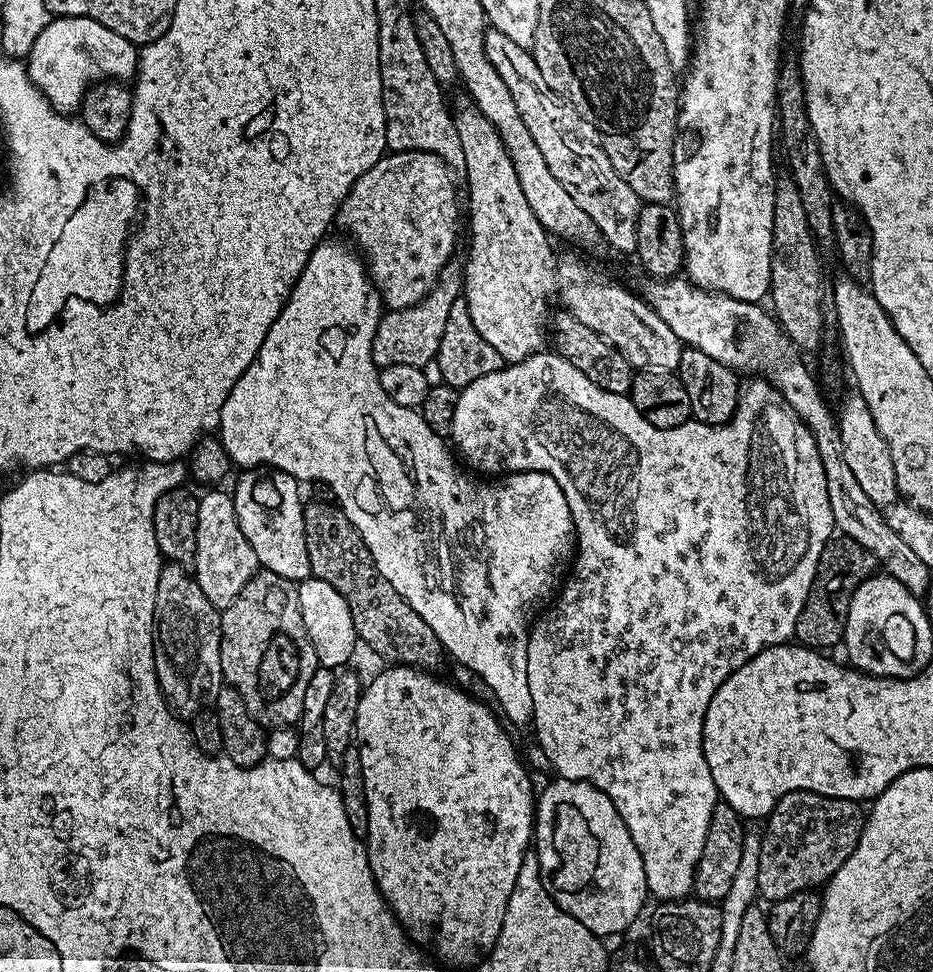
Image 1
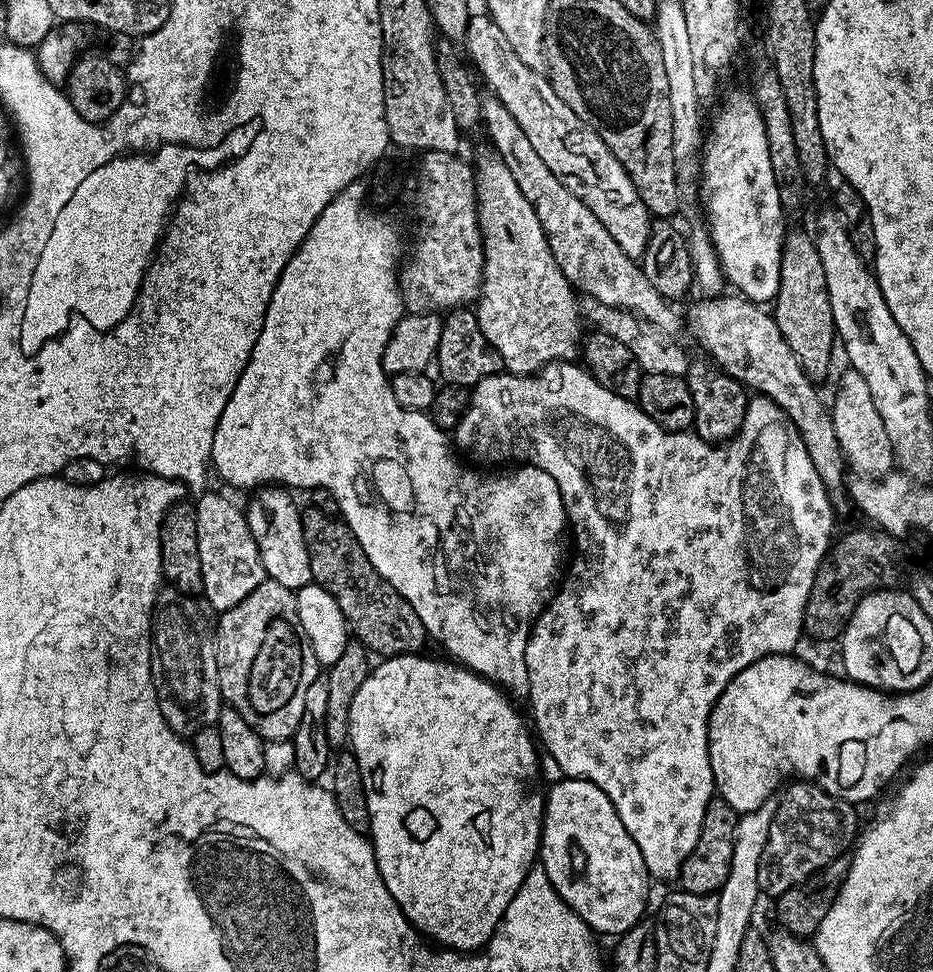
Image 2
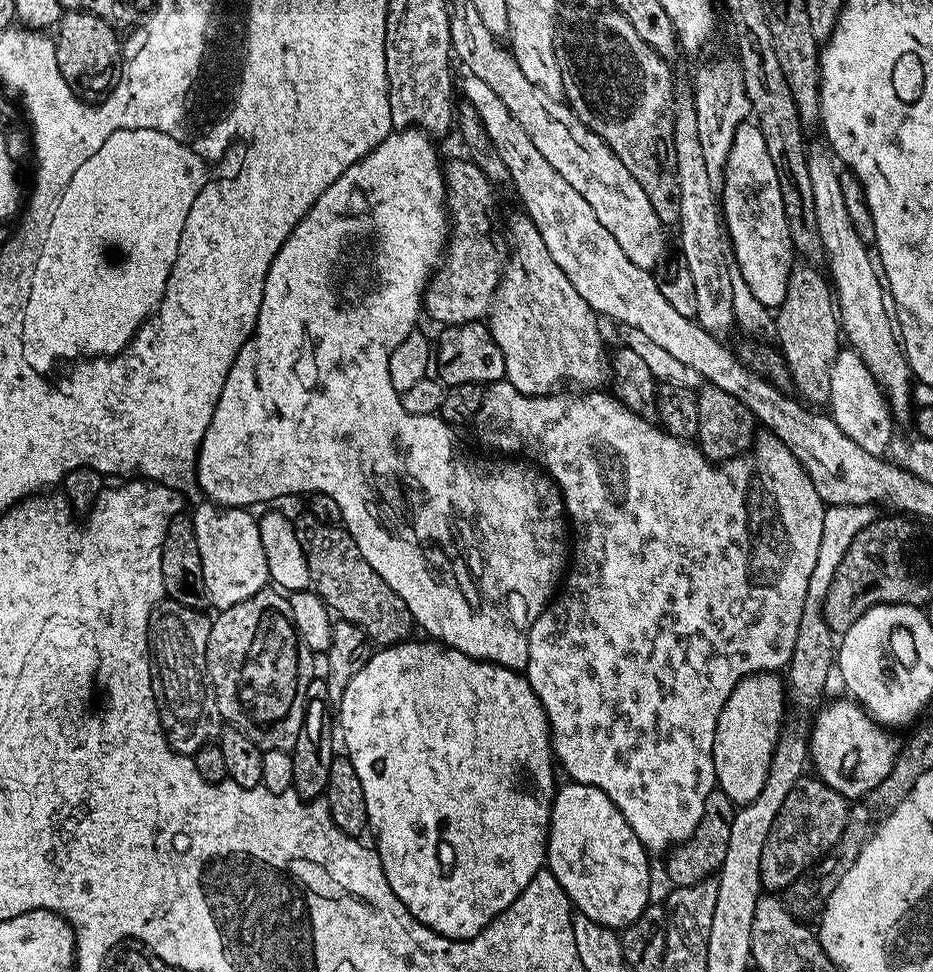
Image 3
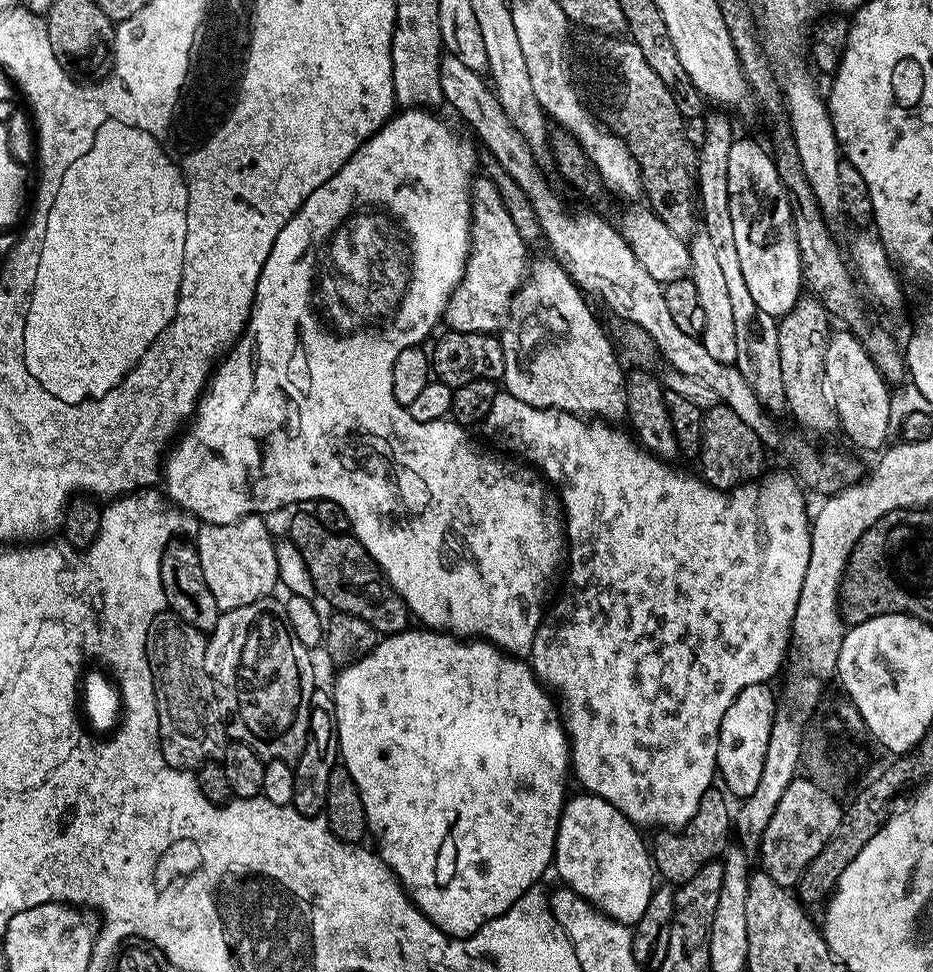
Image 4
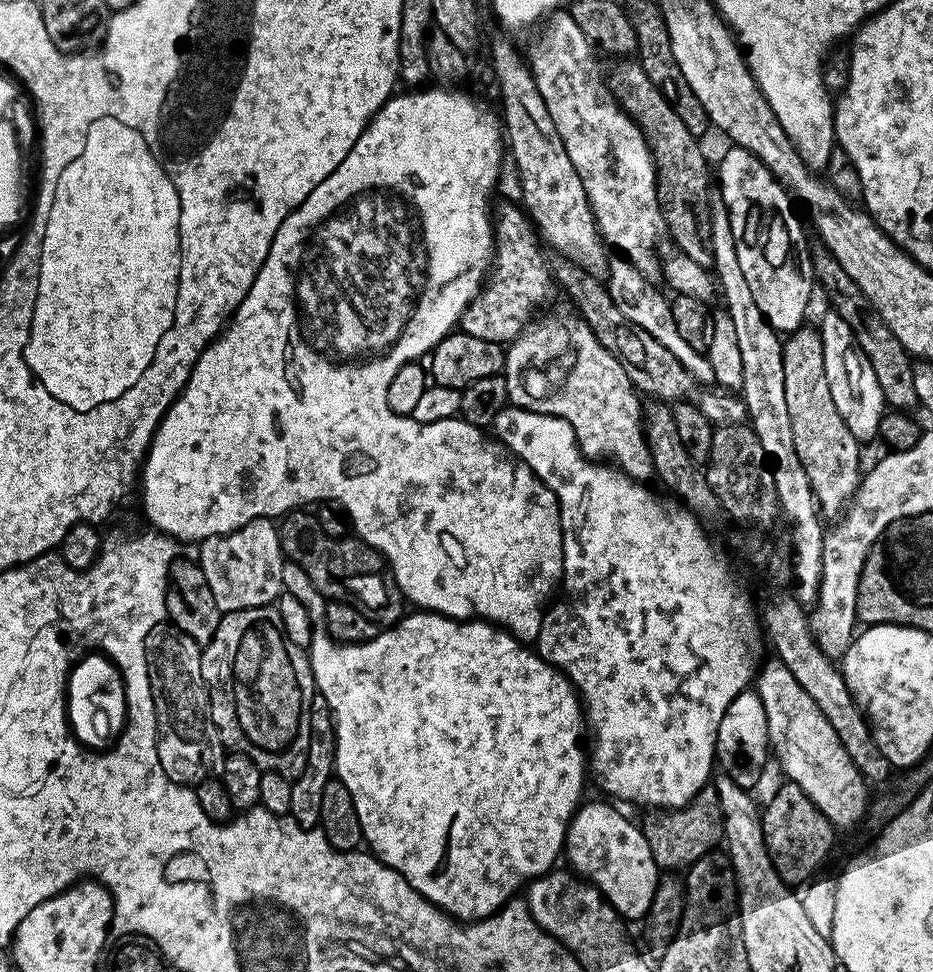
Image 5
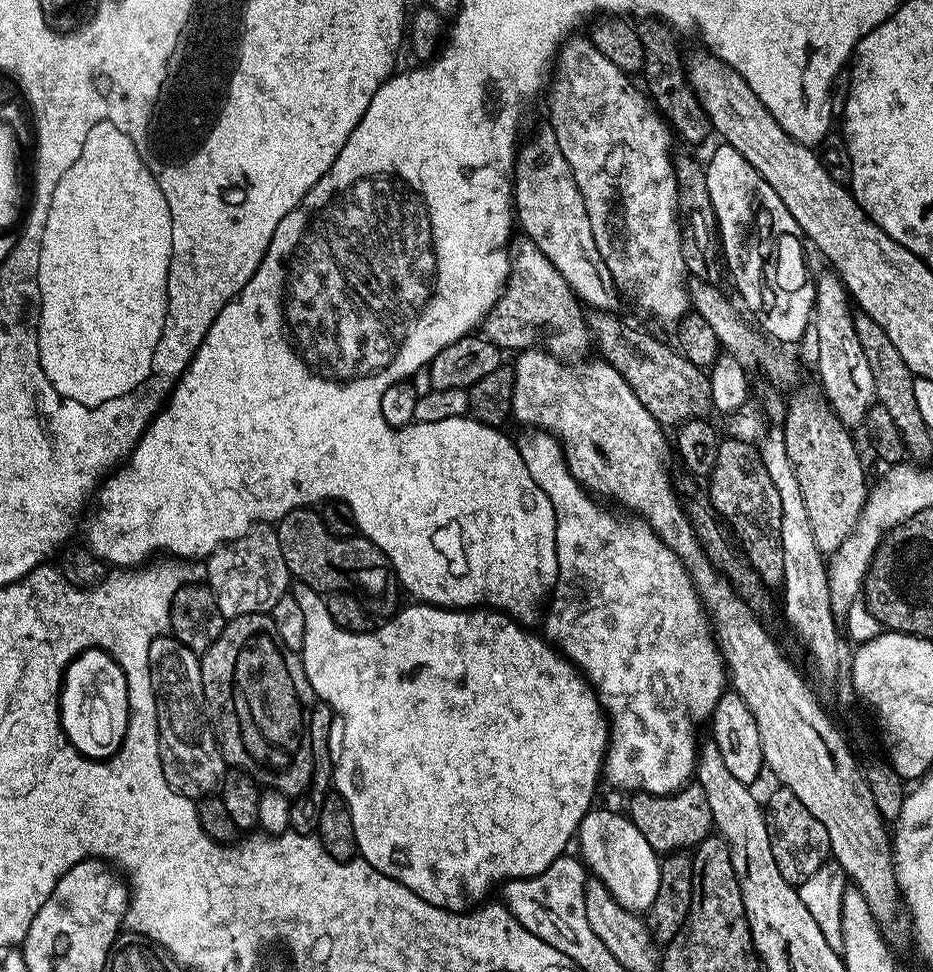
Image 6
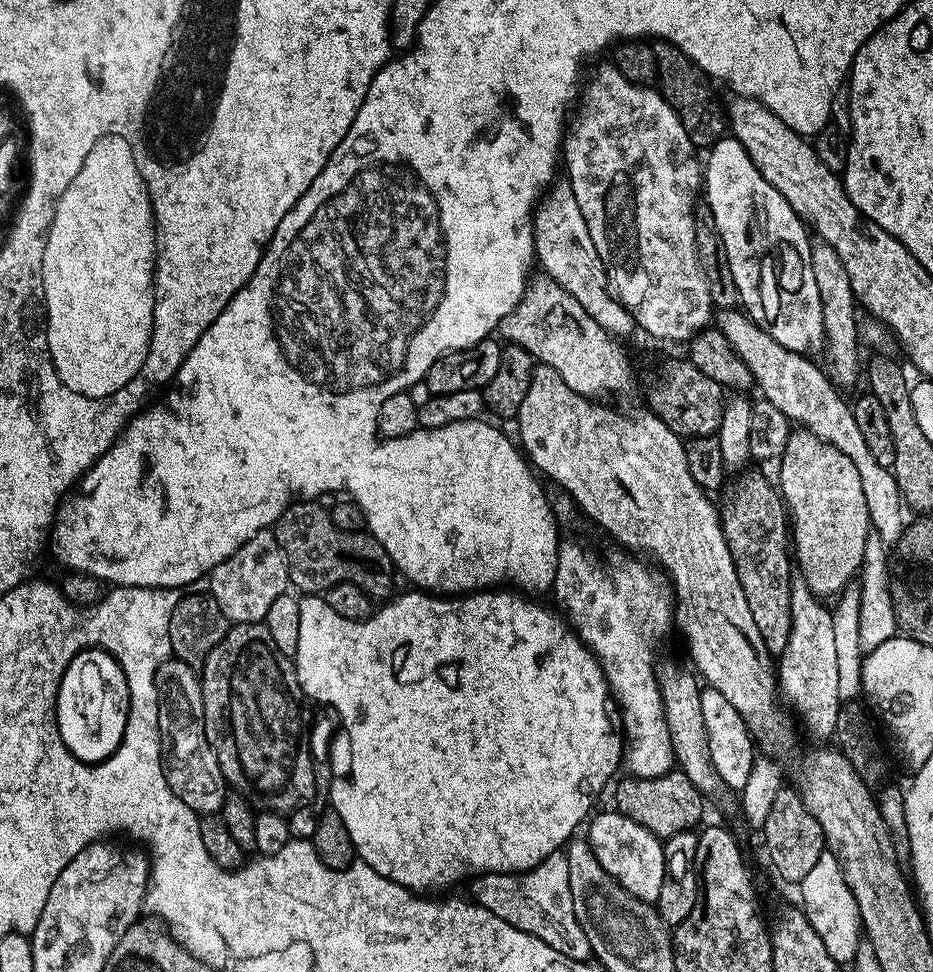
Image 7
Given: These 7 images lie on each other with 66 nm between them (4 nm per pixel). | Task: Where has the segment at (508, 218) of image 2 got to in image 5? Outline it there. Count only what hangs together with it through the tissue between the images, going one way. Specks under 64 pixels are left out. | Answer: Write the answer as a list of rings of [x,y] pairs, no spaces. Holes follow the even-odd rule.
[[[536,318],[525,324],[515,340],[507,345],[502,375],[508,391],[508,404],[511,407],[565,420],[572,427],[576,443],[585,457],[603,458],[637,482],[647,481],[647,476],[653,475],[650,450],[648,443],[644,441],[641,397],[630,378],[626,378],[622,362],[618,362],[618,358],[614,358],[614,354],[610,354],[610,350],[606,350],[606,346],[602,346],[598,338],[594,338],[590,326],[584,320]]]

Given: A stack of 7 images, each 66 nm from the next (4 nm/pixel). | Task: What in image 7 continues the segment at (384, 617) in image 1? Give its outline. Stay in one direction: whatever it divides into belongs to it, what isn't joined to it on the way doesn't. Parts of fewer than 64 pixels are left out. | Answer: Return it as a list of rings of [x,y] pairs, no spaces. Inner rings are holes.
[[[291,504],[275,522],[276,541],[288,560],[291,587],[300,594],[323,594],[339,584],[356,584],[373,598],[387,597],[393,591],[394,569],[384,547],[367,531],[347,532],[334,526],[329,509],[320,504]]]

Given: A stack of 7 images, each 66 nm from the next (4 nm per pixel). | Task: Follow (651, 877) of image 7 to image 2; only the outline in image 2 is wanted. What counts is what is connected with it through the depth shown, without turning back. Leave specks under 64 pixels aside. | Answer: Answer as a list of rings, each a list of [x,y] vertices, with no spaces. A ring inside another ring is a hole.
[[[560,778],[552,789],[547,789],[544,819],[540,826],[538,864],[546,870],[546,878],[550,878],[554,890],[564,899],[566,906],[574,909],[593,933],[609,932],[612,938],[619,937],[621,932],[633,928],[645,915],[650,877],[646,862],[642,862],[642,850],[638,850],[638,842],[634,842],[626,826],[622,826],[622,818],[618,818],[618,810],[614,810],[610,798],[606,798],[594,782]]]

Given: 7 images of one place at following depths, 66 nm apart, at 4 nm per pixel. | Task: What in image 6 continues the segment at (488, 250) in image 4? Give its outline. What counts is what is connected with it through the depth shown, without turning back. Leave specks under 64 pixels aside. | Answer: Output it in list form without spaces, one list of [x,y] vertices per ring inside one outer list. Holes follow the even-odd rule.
[[[520,234],[511,241],[508,282],[496,305],[484,317],[482,335],[501,350],[542,346],[543,351],[565,362],[583,357],[588,344],[590,348],[588,318],[581,301],[576,299],[566,278],[558,274],[554,262],[550,262],[528,236]]]

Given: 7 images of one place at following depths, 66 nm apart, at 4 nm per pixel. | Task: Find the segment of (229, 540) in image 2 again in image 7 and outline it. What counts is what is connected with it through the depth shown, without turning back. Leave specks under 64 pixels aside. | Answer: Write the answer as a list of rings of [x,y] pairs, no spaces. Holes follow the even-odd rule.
[[[265,530],[254,534],[230,558],[212,569],[210,594],[218,602],[218,610],[232,624],[259,624],[266,618],[266,610],[274,598],[289,591],[288,560],[278,546],[275,531]]]

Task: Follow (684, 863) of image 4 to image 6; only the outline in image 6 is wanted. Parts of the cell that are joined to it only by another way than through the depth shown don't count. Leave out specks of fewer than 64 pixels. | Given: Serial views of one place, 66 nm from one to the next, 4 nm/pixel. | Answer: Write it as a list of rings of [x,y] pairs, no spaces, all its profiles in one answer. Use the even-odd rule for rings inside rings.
[[[695,782],[685,784],[683,788],[679,788],[669,796],[655,796],[649,792],[633,792],[627,799],[626,815],[628,819],[634,826],[638,826],[642,838],[646,838],[646,842],[650,842],[650,846],[657,854],[695,849],[696,845],[702,843],[713,831],[712,811],[710,810],[710,801],[706,799],[706,790],[702,790],[702,786]]]

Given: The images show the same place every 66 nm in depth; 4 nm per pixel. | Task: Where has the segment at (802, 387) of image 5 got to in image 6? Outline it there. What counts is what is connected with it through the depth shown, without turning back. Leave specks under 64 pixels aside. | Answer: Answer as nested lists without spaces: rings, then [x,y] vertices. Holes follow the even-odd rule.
[[[819,395],[796,396],[789,399],[784,414],[784,441],[786,454],[798,478],[798,486],[802,492],[802,502],[806,504],[806,518],[810,520],[810,530],[814,534],[814,542],[821,553],[831,554],[846,542],[846,538],[854,530],[858,518],[862,514],[864,504],[868,501],[870,480],[864,477],[864,464],[860,461],[860,452],[852,441],[853,436],[832,410],[826,407],[825,401]]]

